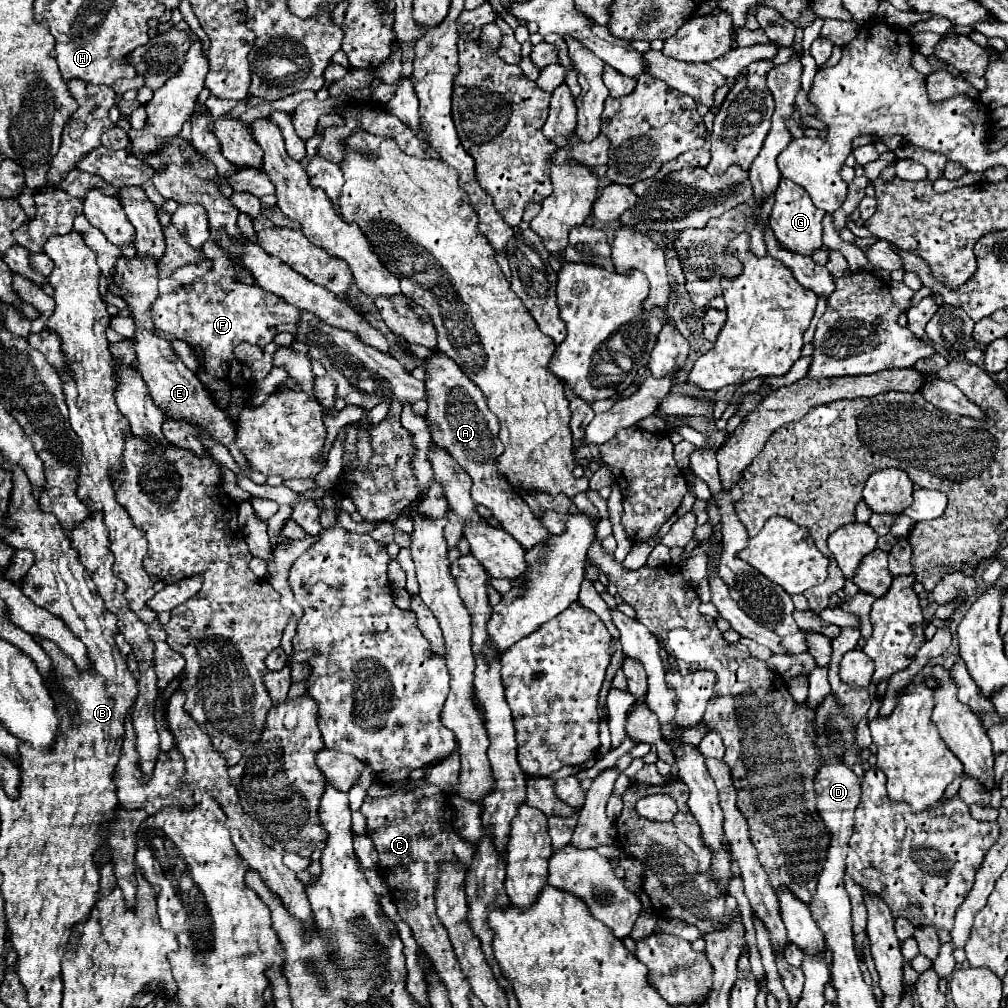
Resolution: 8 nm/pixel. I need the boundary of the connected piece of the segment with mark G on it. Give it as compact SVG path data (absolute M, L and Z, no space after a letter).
M781 179L777 193L775 193L775 205L773 205L773 213L769 219L771 231L777 239L777 243L781 245L781 249L793 251L793 253L801 253L801 255L813 255L817 249L821 249L823 241L823 233L821 233L821 219L823 219L823 211L817 209L811 201L811 197L807 197L807 191L801 189L799 185L795 185L789 179Z

